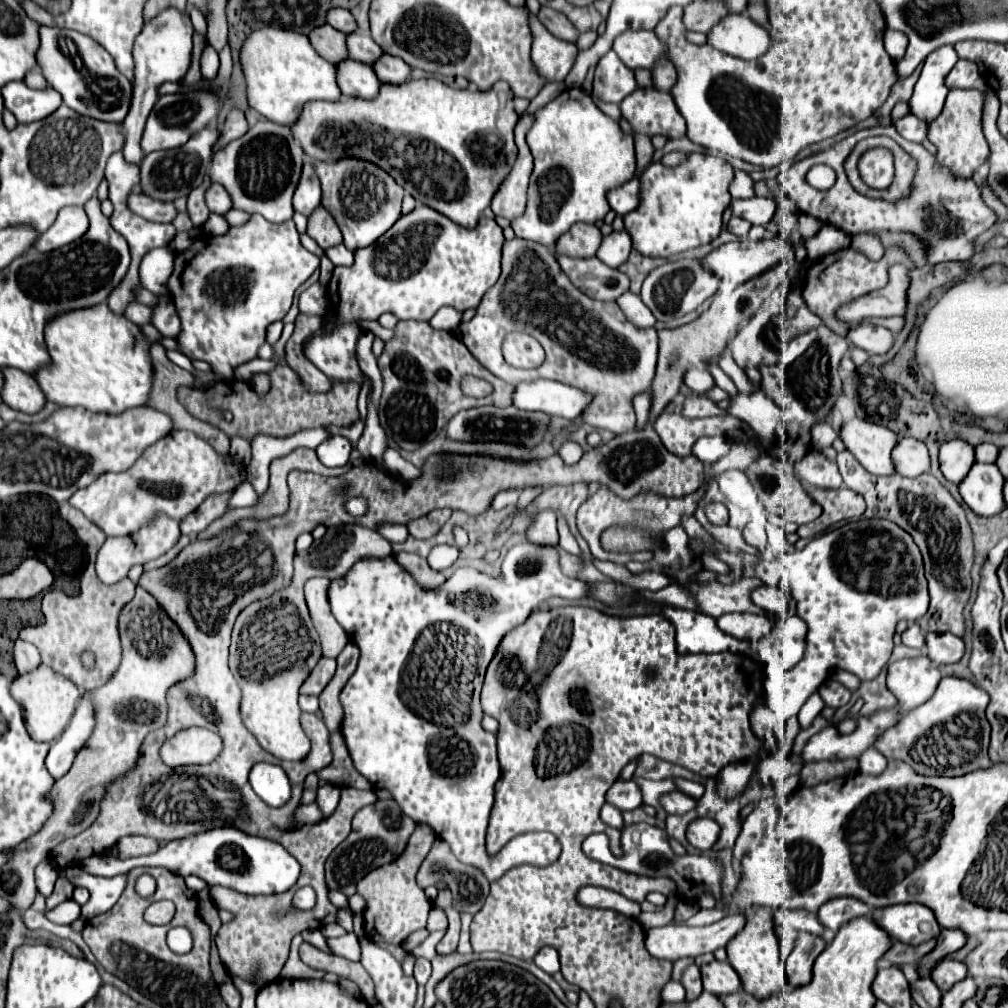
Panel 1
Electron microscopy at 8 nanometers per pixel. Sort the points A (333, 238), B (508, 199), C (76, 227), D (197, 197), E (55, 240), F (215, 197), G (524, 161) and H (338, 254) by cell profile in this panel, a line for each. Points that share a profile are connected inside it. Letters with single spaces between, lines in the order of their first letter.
A
B G
C E
D
F
H

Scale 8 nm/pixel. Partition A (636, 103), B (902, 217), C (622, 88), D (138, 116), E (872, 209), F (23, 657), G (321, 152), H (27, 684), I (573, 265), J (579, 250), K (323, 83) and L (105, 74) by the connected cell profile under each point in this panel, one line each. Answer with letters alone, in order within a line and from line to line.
A
B E
C
D
F
G
H
I
J
K
L

